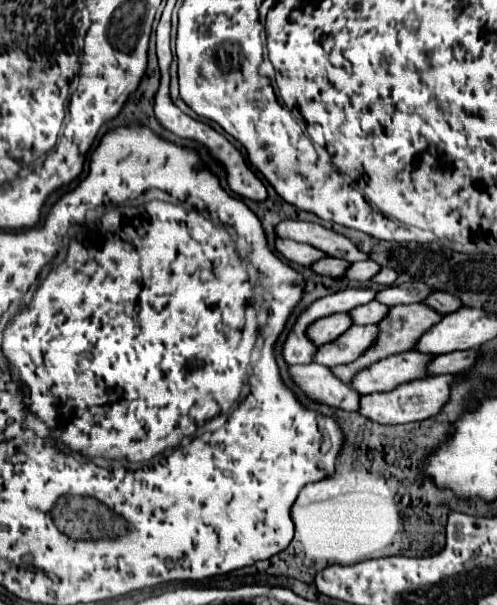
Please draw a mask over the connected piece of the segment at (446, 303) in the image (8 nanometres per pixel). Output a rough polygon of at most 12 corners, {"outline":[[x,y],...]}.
{"outline":[[431,293],[423,305],[433,307],[441,315],[461,307],[457,297]]}

